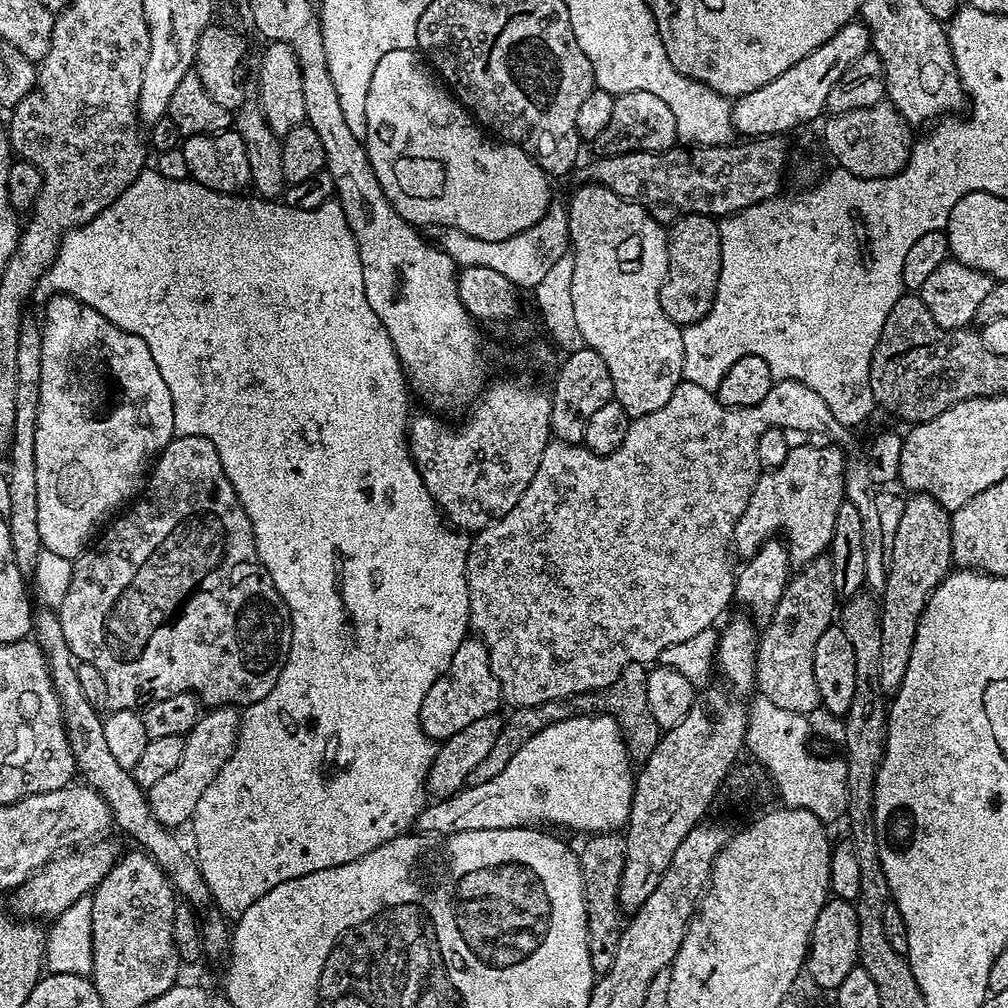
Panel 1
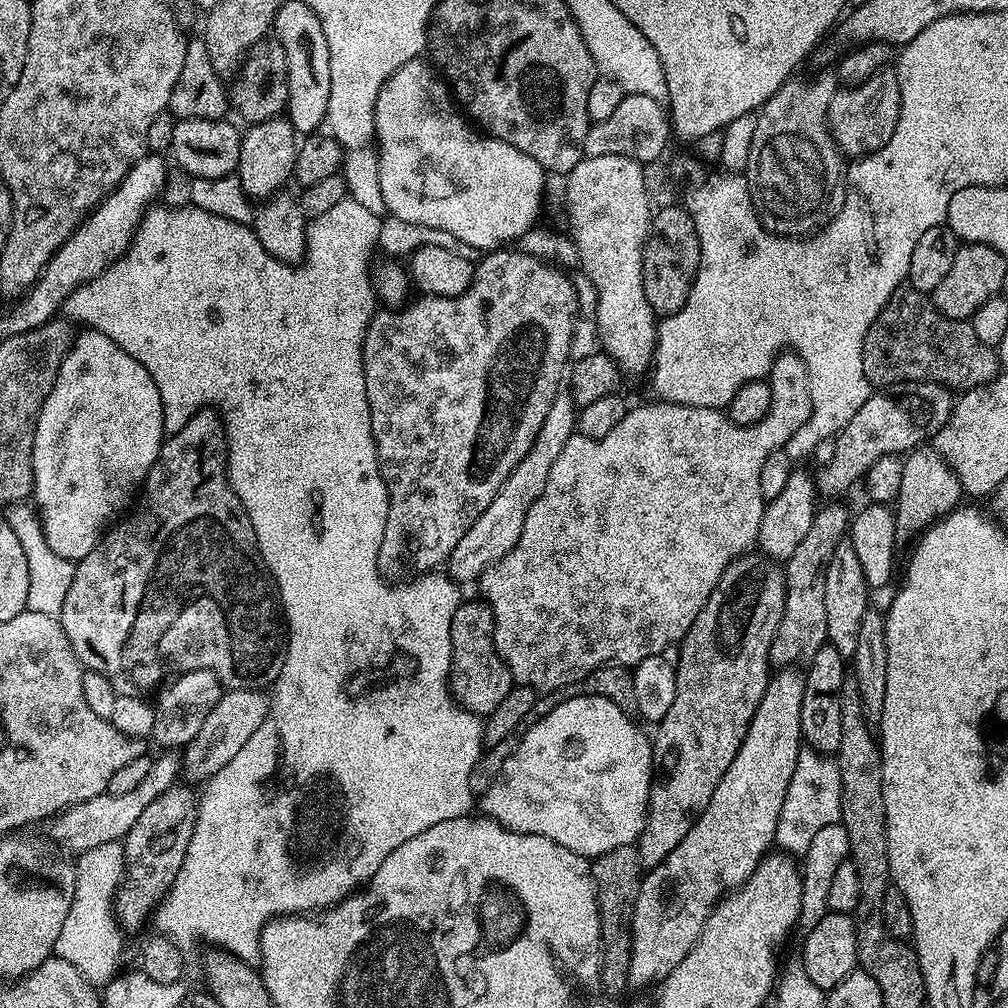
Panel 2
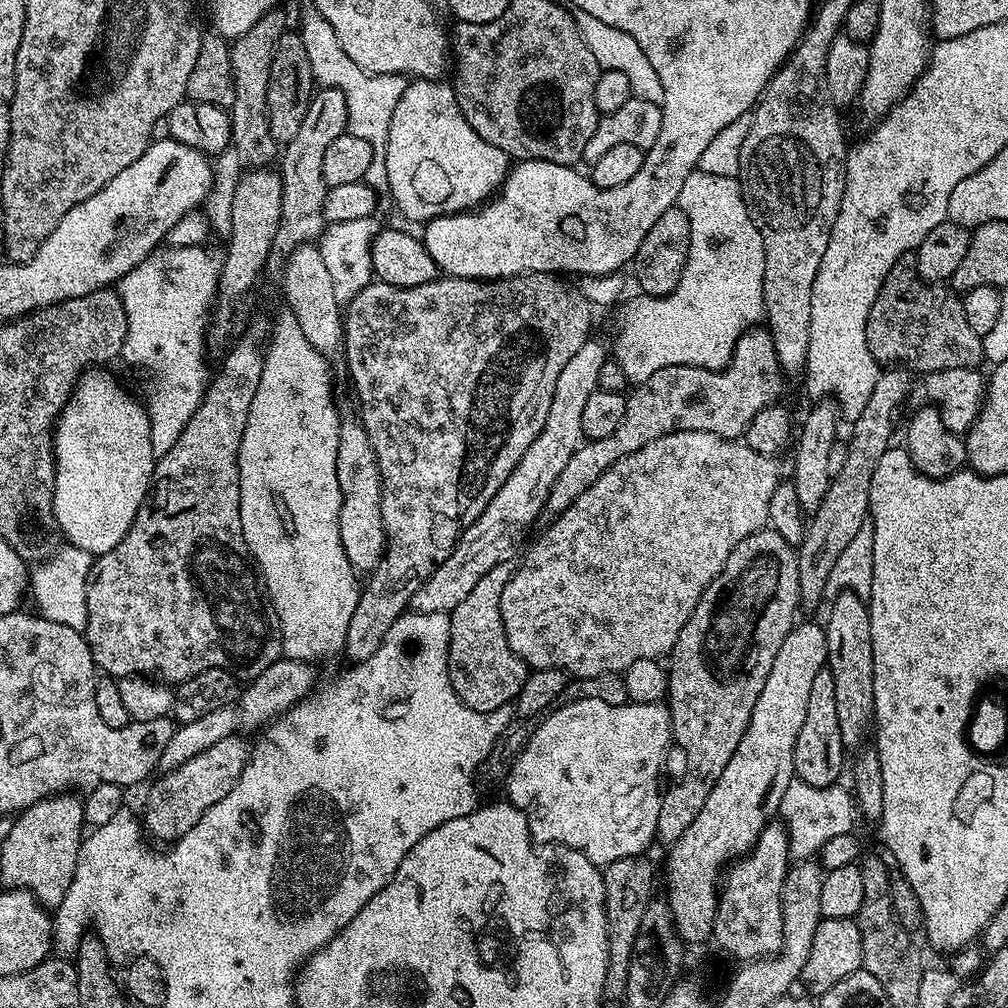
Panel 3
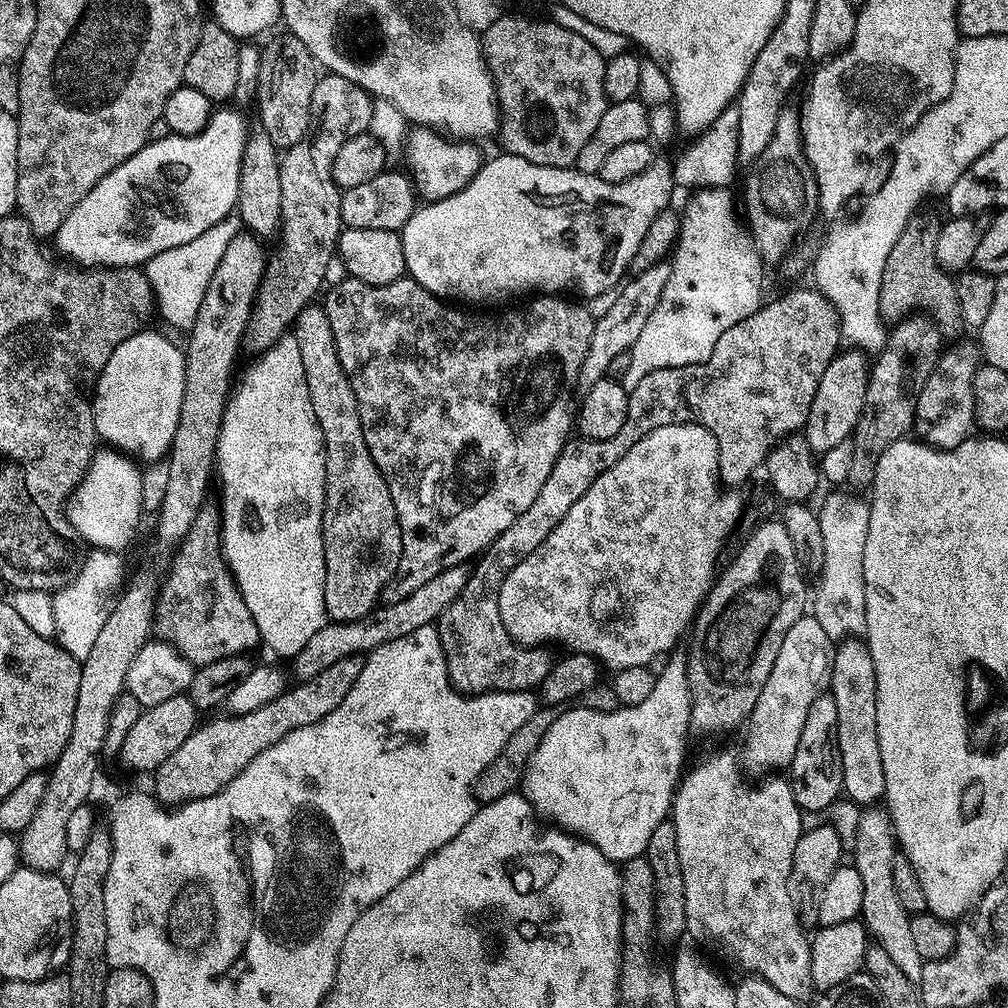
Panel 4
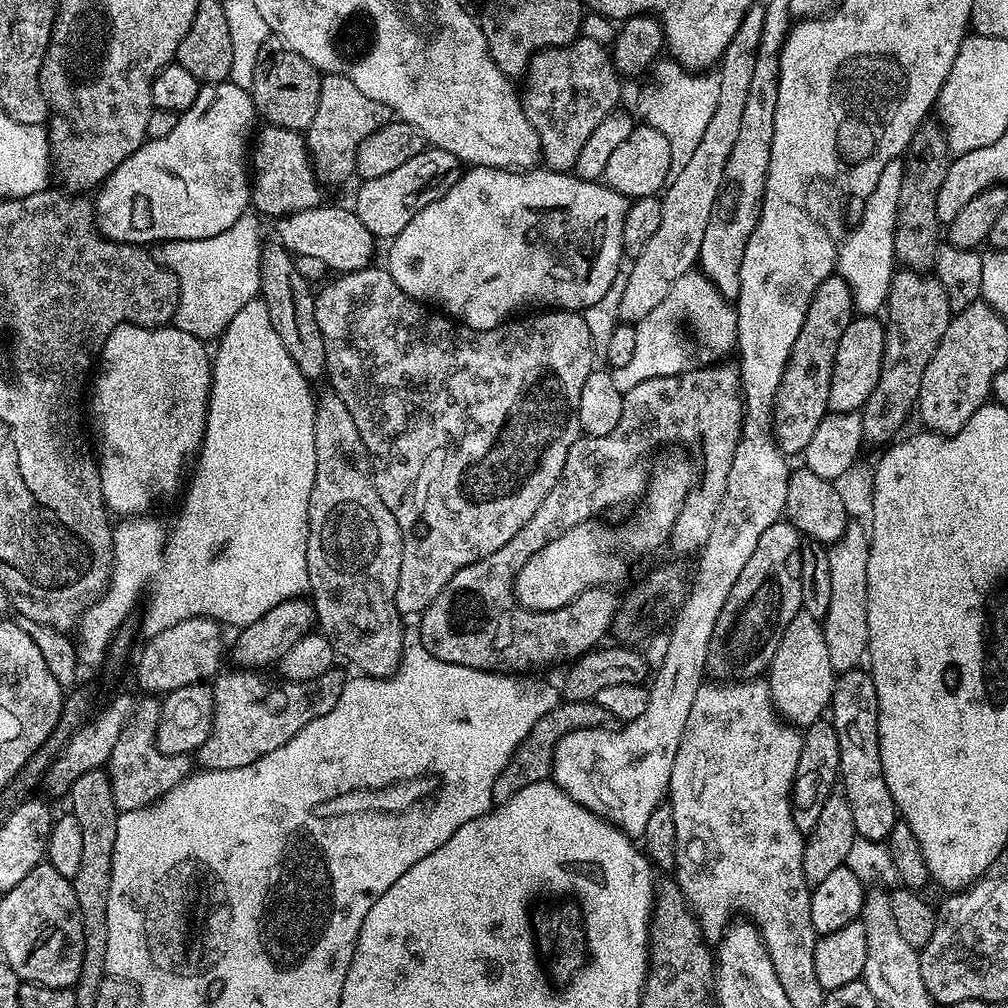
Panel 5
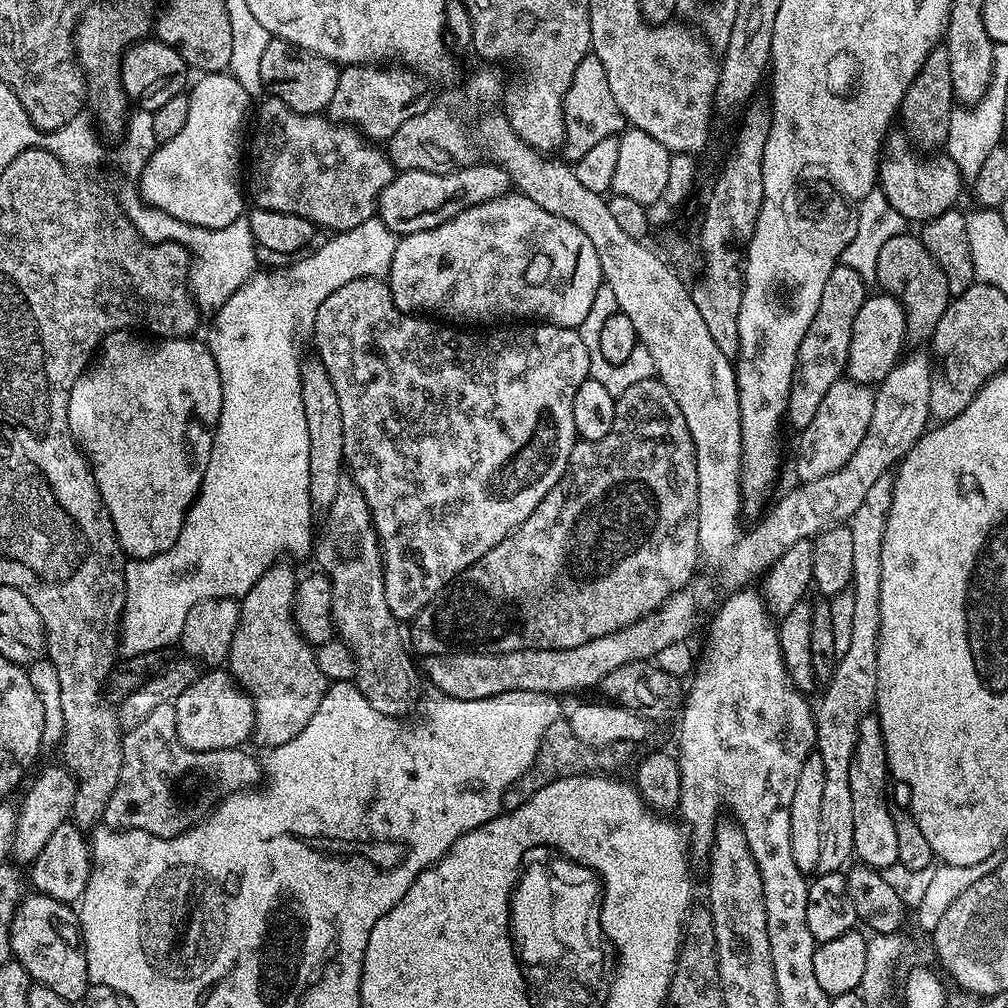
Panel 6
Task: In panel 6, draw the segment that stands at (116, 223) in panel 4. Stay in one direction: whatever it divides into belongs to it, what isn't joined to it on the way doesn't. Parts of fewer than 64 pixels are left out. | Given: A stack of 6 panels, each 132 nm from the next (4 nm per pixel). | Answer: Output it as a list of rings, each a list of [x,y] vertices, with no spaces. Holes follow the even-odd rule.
[[[204,74],[199,79],[197,84],[195,81],[191,85],[187,93],[190,114],[186,118],[185,128],[174,138],[163,141],[157,147],[156,153],[148,159],[138,177],[141,192],[139,195],[149,208],[157,208],[159,212],[170,214],[173,221],[203,228],[221,228],[241,219],[246,212],[246,188],[242,183],[242,149],[246,144],[244,119],[247,116],[249,119],[250,116],[250,97],[232,75]]]

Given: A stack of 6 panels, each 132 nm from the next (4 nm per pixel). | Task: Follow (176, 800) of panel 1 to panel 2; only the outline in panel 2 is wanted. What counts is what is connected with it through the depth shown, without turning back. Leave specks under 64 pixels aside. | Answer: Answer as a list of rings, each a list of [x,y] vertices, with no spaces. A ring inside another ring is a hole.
[[[233,688],[225,691],[221,695],[218,706],[210,710],[210,715],[207,716],[202,730],[198,730],[198,734],[188,743],[188,747],[183,749],[183,775],[185,777],[188,775],[192,780],[204,782],[208,777],[218,774],[218,770],[222,770],[222,766],[226,766],[230,758],[234,758],[234,754],[242,750],[242,746],[246,746],[250,734],[254,734],[254,730],[262,726],[269,707],[269,697],[261,689],[238,690]]]

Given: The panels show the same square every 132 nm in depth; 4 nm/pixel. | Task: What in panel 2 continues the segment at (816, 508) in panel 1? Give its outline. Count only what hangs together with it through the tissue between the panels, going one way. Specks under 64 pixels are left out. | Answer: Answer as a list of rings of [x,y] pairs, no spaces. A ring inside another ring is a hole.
[[[911,380],[905,384],[894,384],[883,389],[882,396],[892,400],[892,408],[883,408],[876,398],[869,399],[867,404],[850,418],[850,422],[837,435],[837,450],[830,462],[819,465],[815,473],[816,491],[824,498],[840,498],[856,483],[867,477],[870,466],[883,456],[907,454],[919,448],[927,438],[935,437],[952,413],[954,396],[949,389],[929,380]]]

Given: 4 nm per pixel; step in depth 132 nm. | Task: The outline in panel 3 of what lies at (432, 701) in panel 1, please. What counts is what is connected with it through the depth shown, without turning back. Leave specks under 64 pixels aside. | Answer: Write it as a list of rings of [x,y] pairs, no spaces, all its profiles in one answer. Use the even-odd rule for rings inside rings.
[[[505,562],[494,566],[483,578],[475,584],[474,590],[466,594],[463,602],[458,602],[450,614],[450,638],[448,639],[448,677],[462,703],[470,706],[470,710],[479,712],[493,712],[499,708],[509,707],[515,701],[516,696],[526,686],[526,678],[530,671],[528,664],[514,650],[510,650],[510,642],[506,642],[506,630],[502,626],[502,614],[500,603],[502,602],[502,590],[506,582],[510,582],[514,568],[511,563]]]

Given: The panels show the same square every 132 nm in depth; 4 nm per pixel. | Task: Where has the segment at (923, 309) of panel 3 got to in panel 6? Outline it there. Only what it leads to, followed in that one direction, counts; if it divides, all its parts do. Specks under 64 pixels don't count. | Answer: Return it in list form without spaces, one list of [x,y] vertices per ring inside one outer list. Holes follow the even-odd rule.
[[[937,46],[926,58],[922,70],[918,70],[914,82],[910,82],[898,113],[899,119],[901,121],[904,119],[903,131],[921,153],[932,154],[947,145],[950,134],[950,118],[954,111],[955,100],[956,95],[952,89],[952,79],[950,78],[948,50],[947,47]]]

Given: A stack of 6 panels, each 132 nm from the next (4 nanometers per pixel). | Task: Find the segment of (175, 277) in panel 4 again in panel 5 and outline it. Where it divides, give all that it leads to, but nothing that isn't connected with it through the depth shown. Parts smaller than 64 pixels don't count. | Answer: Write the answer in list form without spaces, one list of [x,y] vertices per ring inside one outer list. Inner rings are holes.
[[[249,210],[240,215],[230,230],[222,230],[214,238],[166,240],[151,249],[153,258],[178,278],[180,301],[174,317],[175,328],[205,342],[215,341],[224,335],[234,314],[246,302],[260,296],[260,223],[261,217]]]

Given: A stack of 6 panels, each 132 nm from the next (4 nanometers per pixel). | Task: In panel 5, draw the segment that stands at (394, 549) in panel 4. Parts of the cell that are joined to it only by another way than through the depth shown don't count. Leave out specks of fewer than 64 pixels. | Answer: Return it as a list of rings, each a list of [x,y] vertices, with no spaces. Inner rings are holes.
[[[325,392],[325,396],[321,395],[316,401],[314,418],[316,473],[314,490],[310,490],[306,544],[310,599],[316,607],[319,631],[330,641],[337,657],[344,659],[345,656],[350,663],[357,664],[360,667],[357,669],[365,676],[393,676],[404,658],[406,643],[400,608],[396,605],[400,596],[398,574],[402,570],[402,534],[394,514],[390,514],[375,488],[372,461],[358,434],[353,415],[335,392]]]

